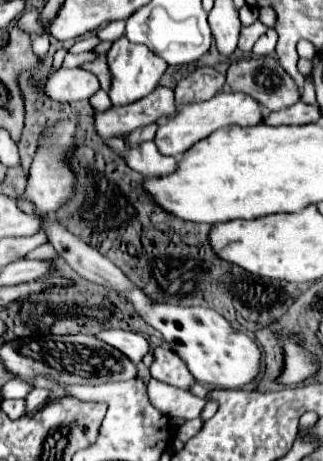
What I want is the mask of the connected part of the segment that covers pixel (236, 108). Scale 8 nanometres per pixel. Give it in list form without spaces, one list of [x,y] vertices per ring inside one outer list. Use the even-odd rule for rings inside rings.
[[[216,94],[214,98],[206,100],[206,102],[198,102],[198,104],[186,104],[180,108],[180,112],[168,120],[166,124],[162,124],[156,132],[156,146],[158,146],[158,152],[160,154],[166,154],[166,156],[182,156],[192,144],[196,144],[198,140],[206,138],[210,132],[218,130],[218,128],[224,128],[224,126],[232,126],[232,124],[238,124],[238,126],[256,126],[262,122],[262,108],[258,102],[254,102],[250,96],[246,94]]]

